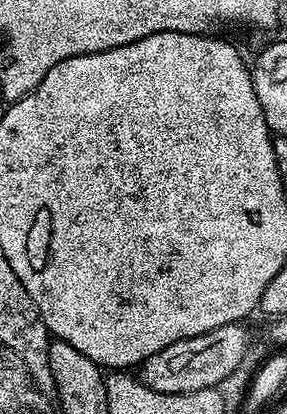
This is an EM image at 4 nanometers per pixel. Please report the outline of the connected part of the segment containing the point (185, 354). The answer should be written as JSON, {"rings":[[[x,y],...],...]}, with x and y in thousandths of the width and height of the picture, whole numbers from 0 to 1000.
{"rings":[[[843,778],[770,785],[770,795],[728,795],[686,814],[617,824],[561,853],[533,853],[477,889],[477,911],[519,940],[564,954],[655,954],[700,940],[760,937],[833,884],[861,857],[861,800]]]}

